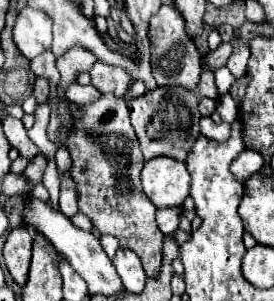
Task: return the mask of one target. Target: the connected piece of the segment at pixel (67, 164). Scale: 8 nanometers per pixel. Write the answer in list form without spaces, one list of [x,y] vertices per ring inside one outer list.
[[[66,148],[58,150],[54,160],[56,160],[56,166],[58,166],[60,174],[70,174],[70,170],[72,170],[72,158],[70,158],[70,154],[68,154]]]

